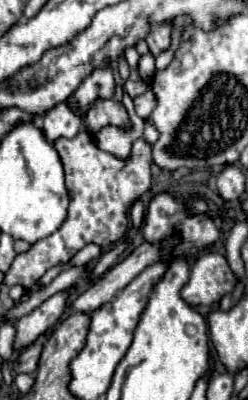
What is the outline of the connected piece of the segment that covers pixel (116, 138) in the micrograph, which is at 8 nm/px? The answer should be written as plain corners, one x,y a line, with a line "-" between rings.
124,94
122,104
126,106
128,116
130,116
134,126
130,130
122,130
122,128
116,128
116,126
106,126
96,134
98,148
104,150
104,152
110,152
114,156
120,156
120,158
128,156
132,144
142,136
142,130
144,130
144,120
134,112
134,102
128,98
128,94

